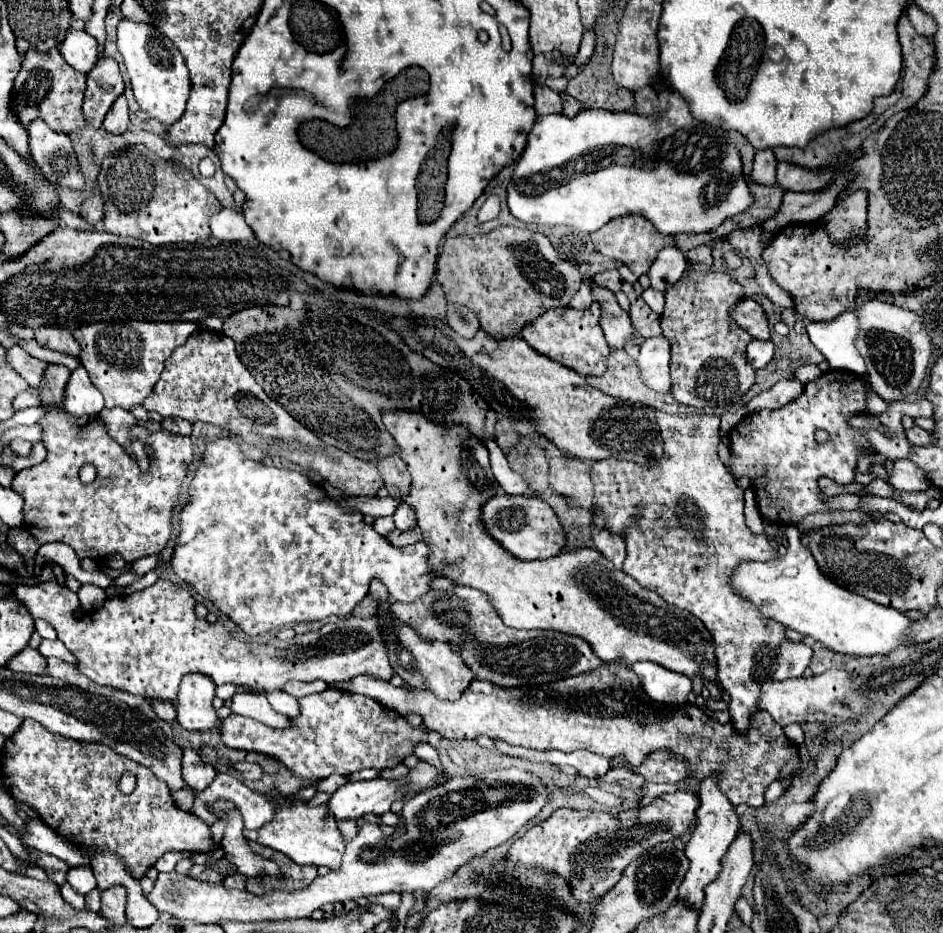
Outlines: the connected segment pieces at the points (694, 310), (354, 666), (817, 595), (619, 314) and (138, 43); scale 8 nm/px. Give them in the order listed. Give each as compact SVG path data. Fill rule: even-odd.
M685 270L683 278L667 288L665 310L661 314L661 330L671 344L671 362L669 362L671 394L679 404L691 406L707 414L725 414L753 386L755 370L751 368L751 364L747 364L745 358L745 348L753 338L749 338L749 334L741 330L737 322L733 322L733 316L729 314L729 310L733 310L733 306L737 306L741 298L745 298L741 292L741 284L727 272L713 272L713 270L709 272Z
M159 578L153 586L127 594L125 598L109 598L99 610L83 614L83 618L75 618L73 610L79 606L77 594L71 592L65 586L59 586L57 580L41 582L33 586L15 586L14 595L25 604L34 619L45 619L59 632L59 640L65 644L65 648L77 658L77 670L85 674L91 682L101 686L111 686L123 692L129 692L133 696L141 696L147 700L161 700L175 704L179 682L185 674L199 672L213 682L219 684L235 684L235 686L251 686L255 693L235 693L231 698L231 711L241 716L251 716L263 724L285 728L289 724L289 718L283 714L275 714L269 702L265 702L265 694L257 690L283 690L285 682L289 680L301 680L301 682L313 682L313 680L325 680L331 682L345 682L349 678L355 678L359 674L369 674L381 680L389 680L393 676L393 668L389 666L385 646L379 636L379 628L383 626L377 618L343 618L335 620L333 624L323 624L317 632L305 632L301 636L295 636L293 640L271 640L265 644L247 642L235 638L219 620L215 624L207 622L205 618L195 616L195 600L193 596L183 588L169 580Z
M796 525L786 528L787 554L769 562L741 562L733 570L733 590L749 598L765 616L801 632L813 636L837 654L849 656L887 656L899 646L913 644L911 626L913 620L893 608L869 602L867 598L853 594L829 578L825 578L813 560L813 554L801 544L802 534Z
M591 284L591 288L593 288L595 300L601 302L601 328L603 328L603 334L605 334L609 348L623 350L625 344L635 336L635 332L631 328L629 314L623 312L619 308L619 304L611 300L613 292L599 288L595 284Z
M123 18L117 26L117 48L123 56L131 90L141 110L163 124L177 122L185 112L185 102L191 90L189 70L183 64L183 56L177 46L157 28L143 22L129 22L127 18Z

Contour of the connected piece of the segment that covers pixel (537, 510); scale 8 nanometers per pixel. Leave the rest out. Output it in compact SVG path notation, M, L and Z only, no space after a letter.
M497 494L485 502L485 508L481 508L481 522L485 522L485 530L489 530L489 534L493 534L493 538L513 554L513 558L523 562L557 556L565 546L565 532L559 518L549 504L533 496Z

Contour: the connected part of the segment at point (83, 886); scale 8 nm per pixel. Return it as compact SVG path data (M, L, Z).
M77 866L77 868L71 868L71 870L67 872L67 882L69 882L79 894L87 894L89 890L93 890L93 888L97 886L91 866Z

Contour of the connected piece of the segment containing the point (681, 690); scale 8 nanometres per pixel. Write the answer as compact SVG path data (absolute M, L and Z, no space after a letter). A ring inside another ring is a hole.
M635 662L631 670L641 678L641 686L647 698L659 704L685 706L691 692L691 680L681 674L673 674L655 662Z

